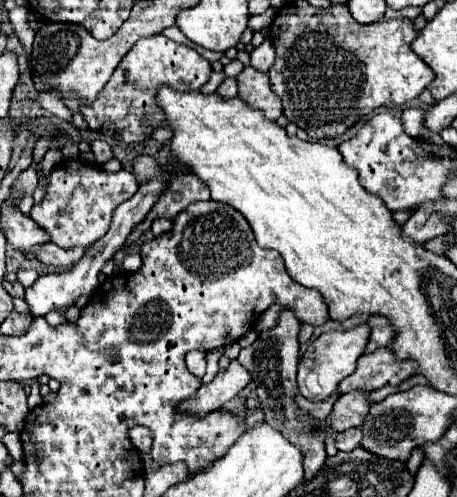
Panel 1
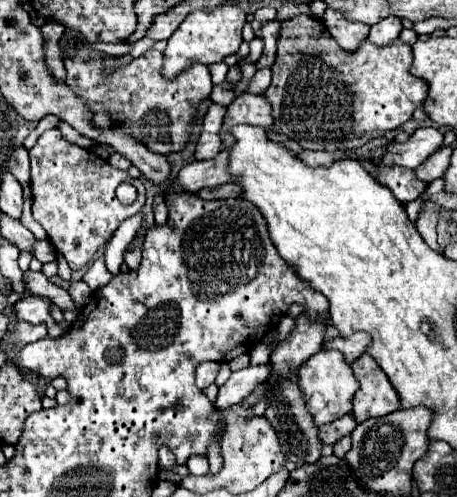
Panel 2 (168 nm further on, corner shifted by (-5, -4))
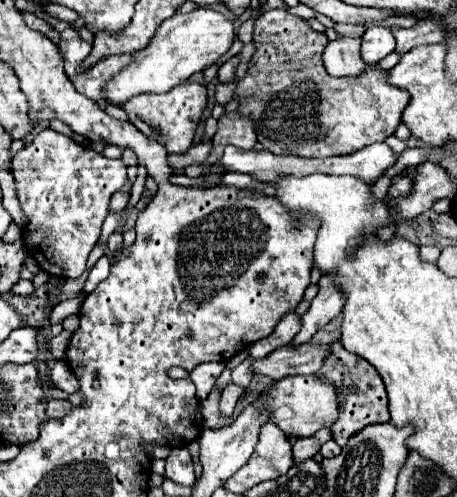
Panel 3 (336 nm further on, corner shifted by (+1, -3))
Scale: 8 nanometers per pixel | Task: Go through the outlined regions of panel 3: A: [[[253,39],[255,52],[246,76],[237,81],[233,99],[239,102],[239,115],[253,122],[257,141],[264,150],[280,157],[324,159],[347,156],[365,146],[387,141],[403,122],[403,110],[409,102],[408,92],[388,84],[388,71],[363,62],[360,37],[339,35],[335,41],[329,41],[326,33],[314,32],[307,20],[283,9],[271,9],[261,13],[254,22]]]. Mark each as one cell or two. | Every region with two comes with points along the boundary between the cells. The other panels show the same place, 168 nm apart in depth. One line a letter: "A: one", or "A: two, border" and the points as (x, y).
A: two, border (329, 41), (323, 49), (322, 62), (324, 68), (332, 76), (358, 76), (366, 65)

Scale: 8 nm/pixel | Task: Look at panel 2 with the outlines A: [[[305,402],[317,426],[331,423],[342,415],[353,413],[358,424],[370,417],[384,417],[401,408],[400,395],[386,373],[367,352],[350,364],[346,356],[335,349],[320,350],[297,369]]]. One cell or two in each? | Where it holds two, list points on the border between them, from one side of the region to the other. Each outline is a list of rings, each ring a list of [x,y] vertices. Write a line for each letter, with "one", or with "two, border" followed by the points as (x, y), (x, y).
A: two, border (351, 364), (353, 375), (359, 382), (359, 386), (352, 398), (352, 411)

